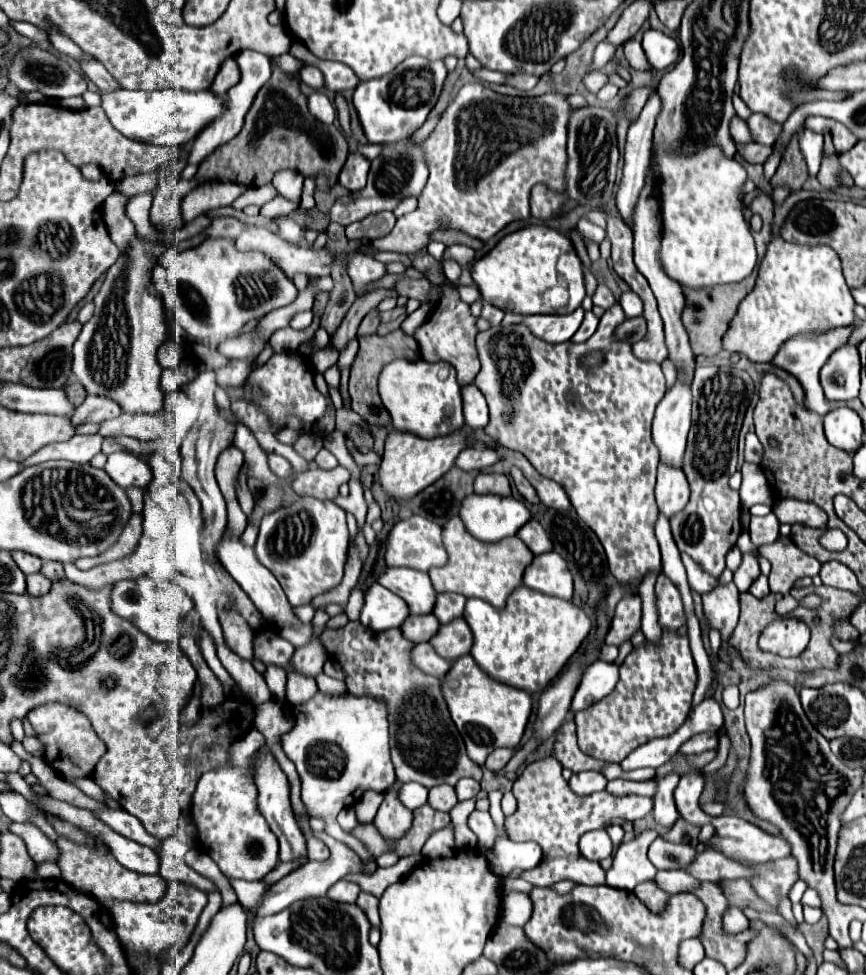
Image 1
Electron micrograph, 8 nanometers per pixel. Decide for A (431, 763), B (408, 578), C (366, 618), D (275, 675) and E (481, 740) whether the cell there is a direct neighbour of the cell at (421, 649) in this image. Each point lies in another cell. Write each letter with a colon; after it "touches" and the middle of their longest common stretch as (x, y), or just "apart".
A: touches (419, 668)
B: apart
C: apart
D: apart
E: touches (447, 671)

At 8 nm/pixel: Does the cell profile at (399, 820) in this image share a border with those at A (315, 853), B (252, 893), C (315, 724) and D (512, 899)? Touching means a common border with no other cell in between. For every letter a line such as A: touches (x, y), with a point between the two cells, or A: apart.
A: apart
B: apart
C: touches (389, 788)
D: apart

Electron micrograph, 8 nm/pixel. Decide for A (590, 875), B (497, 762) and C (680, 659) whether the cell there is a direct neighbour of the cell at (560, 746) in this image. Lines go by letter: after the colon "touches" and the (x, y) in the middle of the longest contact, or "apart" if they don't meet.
A: touches (557, 761)
B: apart
C: touches (579, 746)

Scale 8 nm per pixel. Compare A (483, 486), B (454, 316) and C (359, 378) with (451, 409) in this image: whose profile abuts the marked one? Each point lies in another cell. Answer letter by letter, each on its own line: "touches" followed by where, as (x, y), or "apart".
A: apart
B: touches (448, 364)
C: touches (377, 383)

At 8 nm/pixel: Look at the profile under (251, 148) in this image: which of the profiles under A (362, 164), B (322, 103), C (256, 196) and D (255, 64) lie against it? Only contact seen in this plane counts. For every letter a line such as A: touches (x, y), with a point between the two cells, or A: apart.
A: touches (342, 167)
B: touches (314, 117)
C: touches (260, 186)
D: touches (245, 114)

